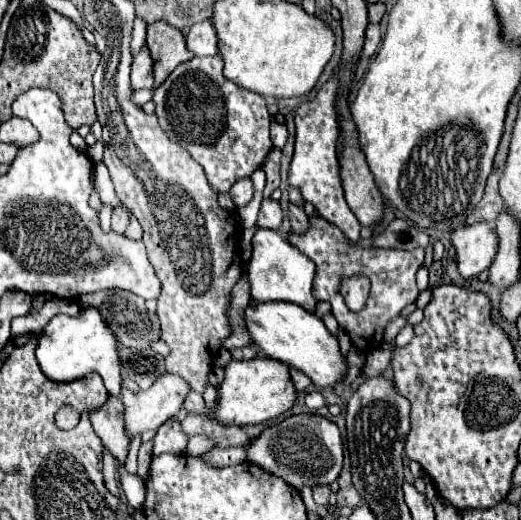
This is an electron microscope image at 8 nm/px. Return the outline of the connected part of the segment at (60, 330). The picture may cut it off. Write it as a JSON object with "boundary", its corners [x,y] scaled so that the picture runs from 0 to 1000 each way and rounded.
{"boundary":[[[159,594],[152,606],[106,606],[75,644],[67,687],[83,721],[102,737],[136,737],[167,725],[171,717],[190,717],[209,760],[225,763],[232,752],[232,702],[225,687],[221,644],[209,640],[205,625],[190,610],[186,594]]]}

